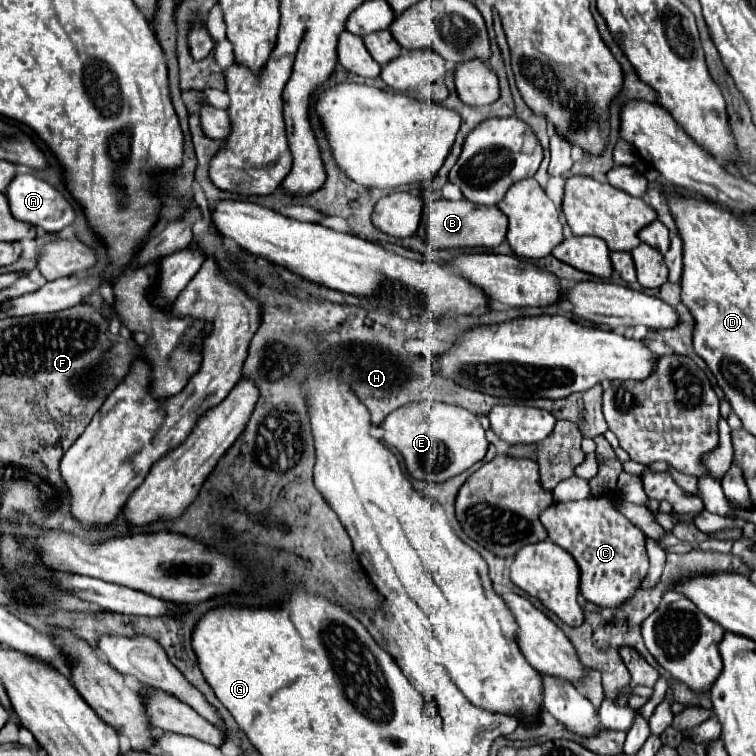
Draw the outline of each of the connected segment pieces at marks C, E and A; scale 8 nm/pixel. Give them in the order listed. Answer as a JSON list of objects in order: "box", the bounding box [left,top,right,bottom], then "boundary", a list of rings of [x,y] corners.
[{"box":[540,498,648,608],"boundary":[[[586,498],[578,502],[552,504],[540,514],[548,538],[568,550],[580,566],[580,594],[602,608],[622,606],[642,584],[648,572],[644,534],[614,510],[610,498]]]},{"box":[384,400,488,482],"boundary":[[[430,400],[410,402],[390,412],[384,418],[384,440],[404,456],[410,476],[426,482],[444,482],[462,474],[480,462],[488,450],[486,430],[472,412],[462,406]]]},{"box":[6,174,76,232],"boundary":[[[16,174],[10,186],[6,188],[6,196],[8,196],[8,204],[10,204],[14,218],[40,226],[46,232],[60,232],[62,228],[70,226],[76,218],[72,204],[62,196],[62,192],[50,186],[48,182],[34,178],[32,174]]]}]

